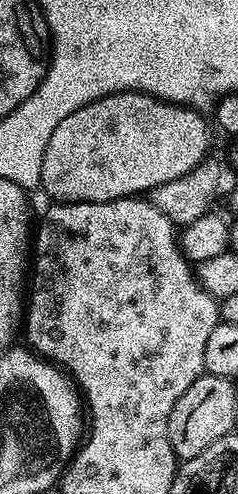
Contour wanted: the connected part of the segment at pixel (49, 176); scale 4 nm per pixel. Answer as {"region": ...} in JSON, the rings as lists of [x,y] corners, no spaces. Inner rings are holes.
{"region":[[[116,91],[113,95],[103,95],[58,121],[42,157],[39,190],[45,191],[49,200],[58,203],[105,203],[140,197],[151,193],[158,185],[166,185],[166,181],[178,181],[178,177],[190,173],[209,158],[208,146],[212,143],[213,132],[209,120],[205,116],[204,120],[200,114],[197,108],[168,103],[141,91]]]}

